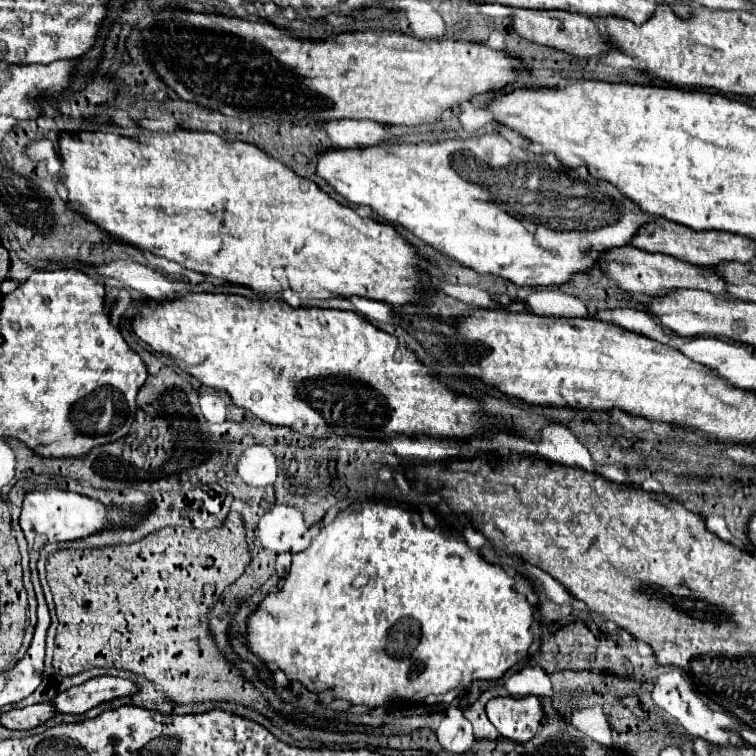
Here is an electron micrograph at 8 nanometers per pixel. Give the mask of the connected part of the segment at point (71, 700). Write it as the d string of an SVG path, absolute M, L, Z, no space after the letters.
M93 677L83 685L71 687L59 693L53 703L59 707L59 713L85 713L105 701L119 697L131 697L139 691L137 683L117 677Z

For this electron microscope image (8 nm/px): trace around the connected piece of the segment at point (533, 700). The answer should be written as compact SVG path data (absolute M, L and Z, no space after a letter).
M495 697L487 703L487 717L497 731L517 743L527 743L535 737L543 719L539 697Z

